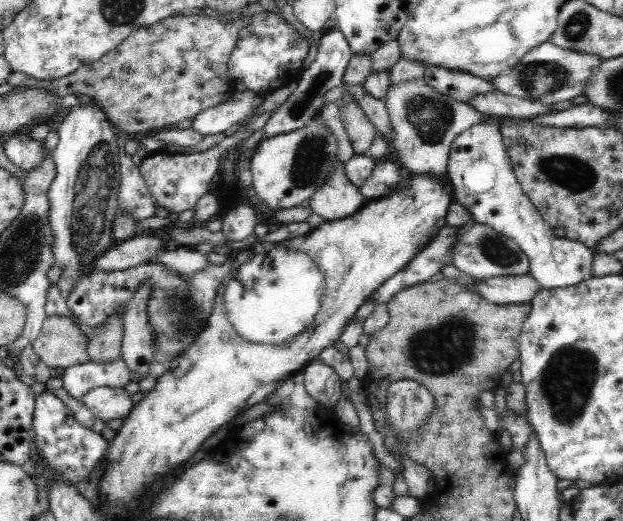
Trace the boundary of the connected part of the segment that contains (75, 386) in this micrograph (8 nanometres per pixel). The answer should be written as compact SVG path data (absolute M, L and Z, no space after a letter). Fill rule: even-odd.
M120 359L110 364L88 362L72 365L61 375L62 388L72 399L83 402L83 396L96 387L123 388L130 382L130 371Z

